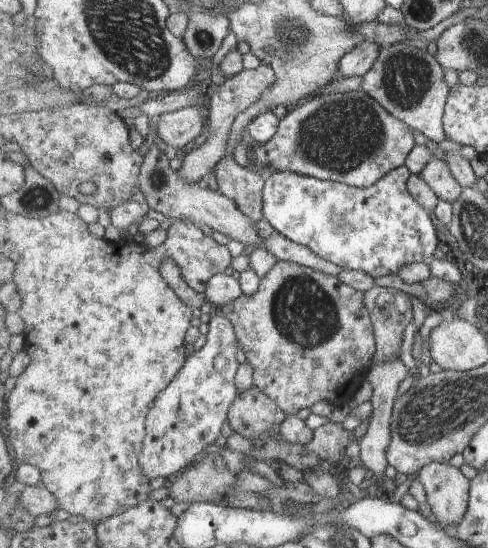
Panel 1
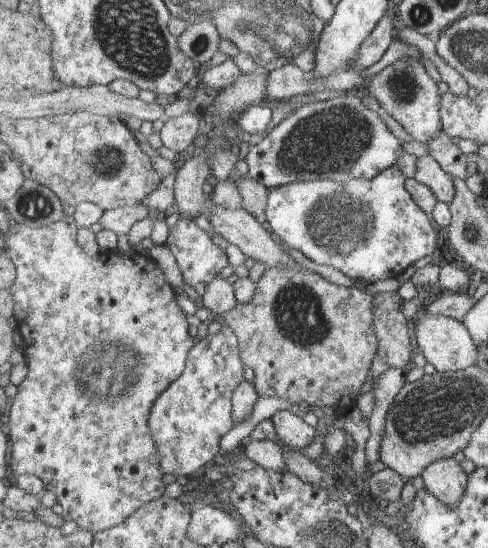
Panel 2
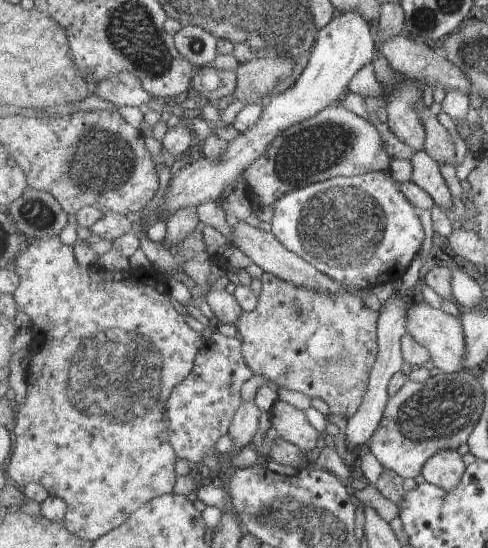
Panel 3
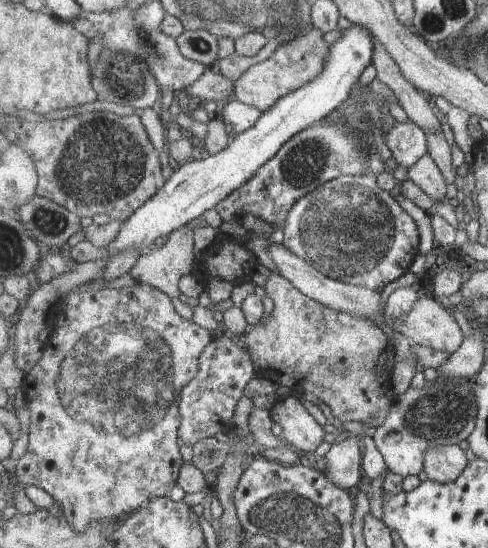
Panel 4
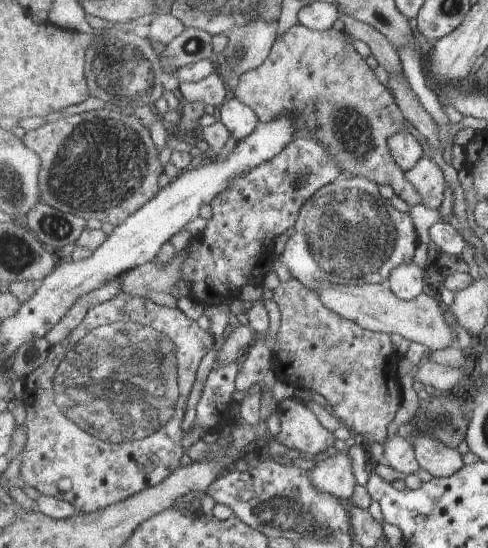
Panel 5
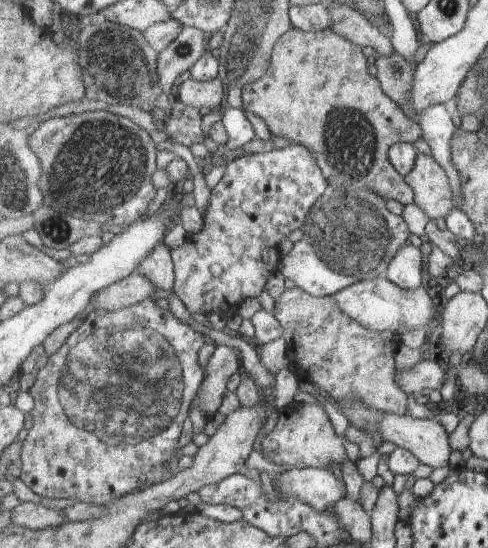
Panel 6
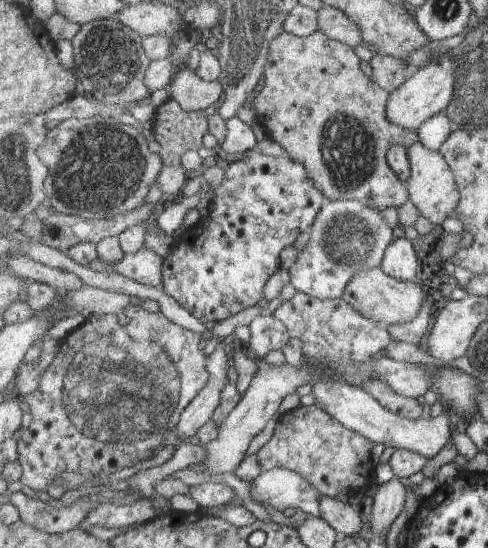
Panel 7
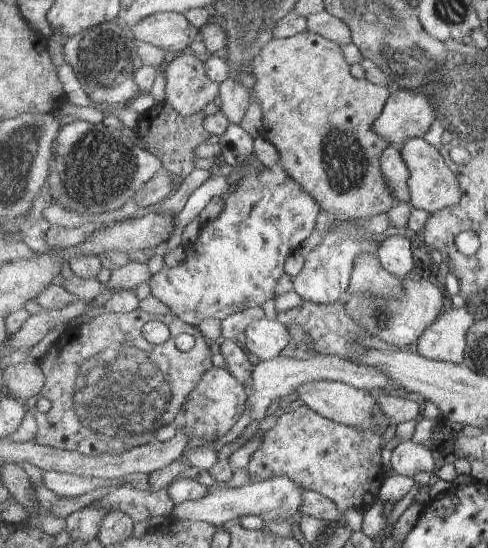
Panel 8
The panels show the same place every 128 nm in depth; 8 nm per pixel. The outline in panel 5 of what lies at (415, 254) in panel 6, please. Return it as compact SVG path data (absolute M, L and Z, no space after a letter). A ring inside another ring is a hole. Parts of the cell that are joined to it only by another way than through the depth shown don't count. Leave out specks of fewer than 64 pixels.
M413 261L401 264L391 272L389 286L397 296L411 300L423 292L423 269L418 268Z

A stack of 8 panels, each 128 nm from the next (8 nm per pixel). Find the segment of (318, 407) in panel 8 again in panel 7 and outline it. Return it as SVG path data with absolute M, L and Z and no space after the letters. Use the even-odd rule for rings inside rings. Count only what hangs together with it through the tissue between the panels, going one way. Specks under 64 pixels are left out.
M320 380L313 384L312 394L315 404L323 408L331 418L339 420L345 428L358 432L374 443L382 443L393 448L405 448L423 454L425 458L437 456L443 446L451 441L453 429L460 424L444 407L444 411L435 418L408 418L403 414L389 410L363 387L347 384L345 381Z

